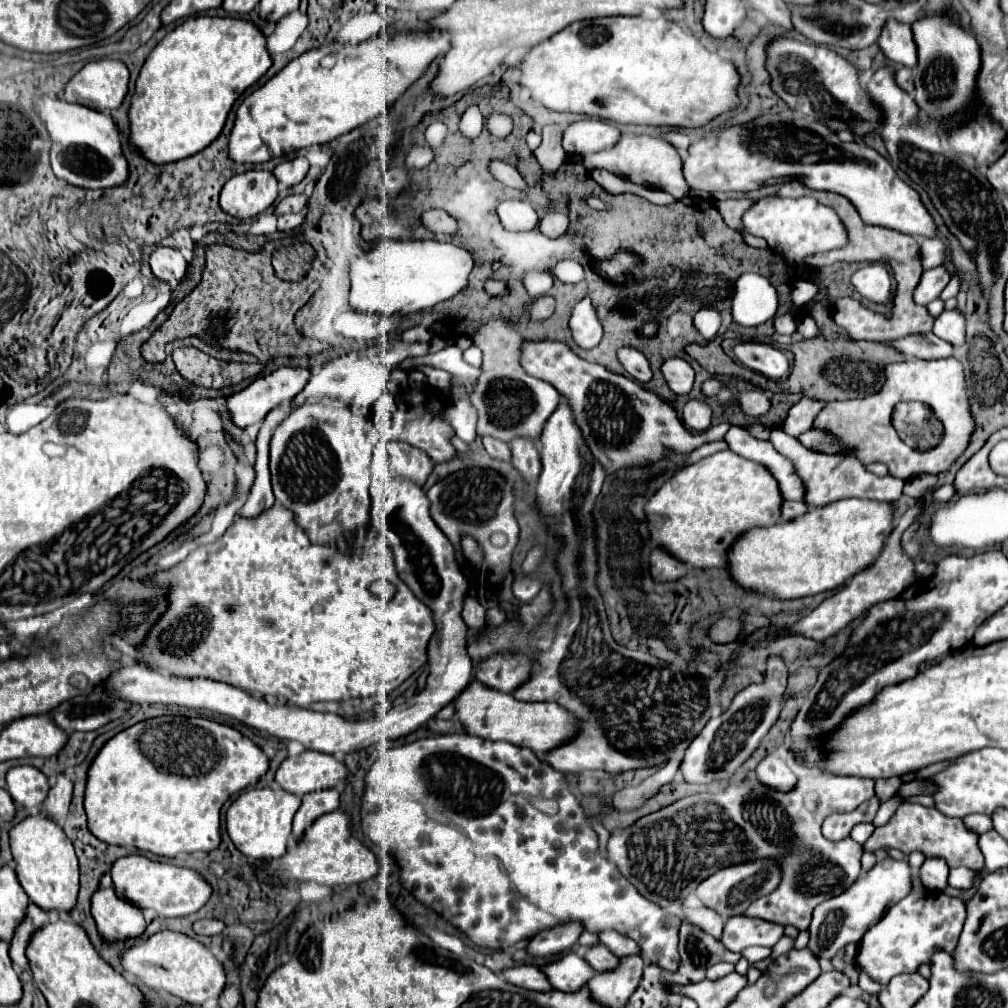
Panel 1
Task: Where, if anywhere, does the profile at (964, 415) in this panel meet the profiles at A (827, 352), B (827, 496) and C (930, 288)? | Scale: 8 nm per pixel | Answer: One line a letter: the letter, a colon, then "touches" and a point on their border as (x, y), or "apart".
A: touches (877, 390)
B: touches (896, 477)
C: apart

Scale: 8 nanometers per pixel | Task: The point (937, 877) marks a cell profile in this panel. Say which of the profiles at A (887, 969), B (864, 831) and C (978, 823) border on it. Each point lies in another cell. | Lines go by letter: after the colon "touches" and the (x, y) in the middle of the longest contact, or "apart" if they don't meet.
A: touches (924, 885)
B: apart
C: apart

